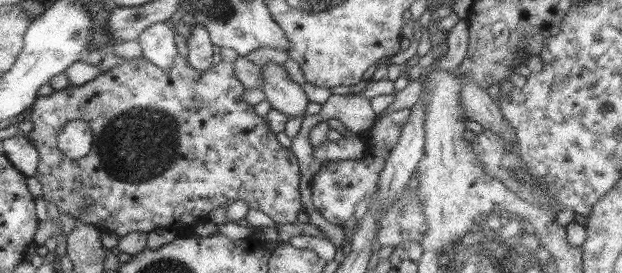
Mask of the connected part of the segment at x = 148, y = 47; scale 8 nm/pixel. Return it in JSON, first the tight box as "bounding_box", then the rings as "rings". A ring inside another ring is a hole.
{"bounding_box":[138,22,178,69],"rings":[[[165,22],[150,25],[138,38],[143,58],[162,69],[168,69],[178,57],[175,34]]]}

